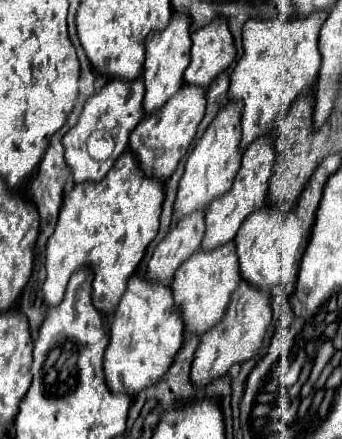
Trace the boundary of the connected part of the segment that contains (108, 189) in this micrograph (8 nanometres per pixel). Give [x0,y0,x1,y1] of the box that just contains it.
[43,152,163,314]

